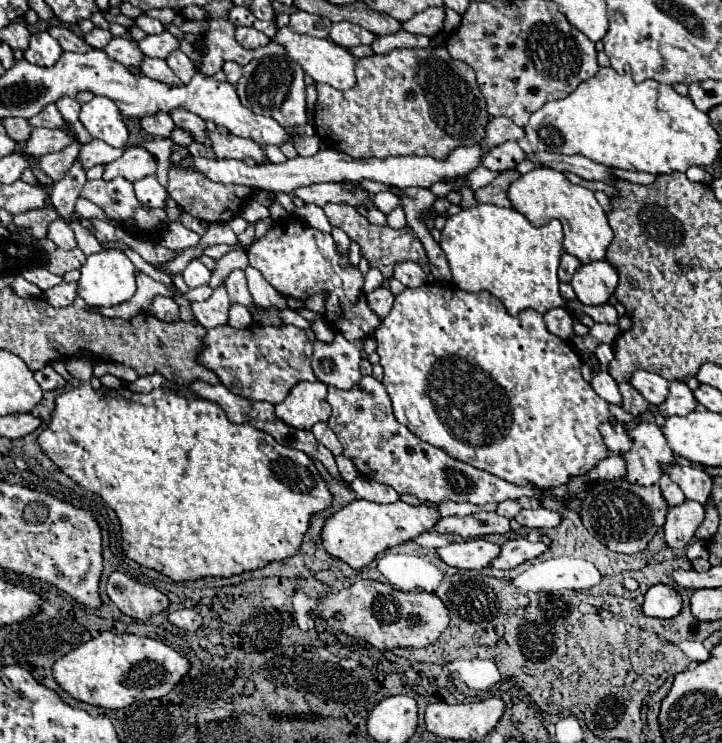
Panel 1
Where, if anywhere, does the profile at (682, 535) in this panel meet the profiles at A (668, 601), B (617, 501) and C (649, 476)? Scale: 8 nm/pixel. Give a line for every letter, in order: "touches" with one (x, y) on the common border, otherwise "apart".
A: apart
B: touches (665, 517)
C: apart

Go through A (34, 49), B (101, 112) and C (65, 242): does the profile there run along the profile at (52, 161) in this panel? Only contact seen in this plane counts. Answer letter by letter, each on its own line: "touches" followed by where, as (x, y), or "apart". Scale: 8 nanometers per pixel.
A: apart
B: apart
C: apart

